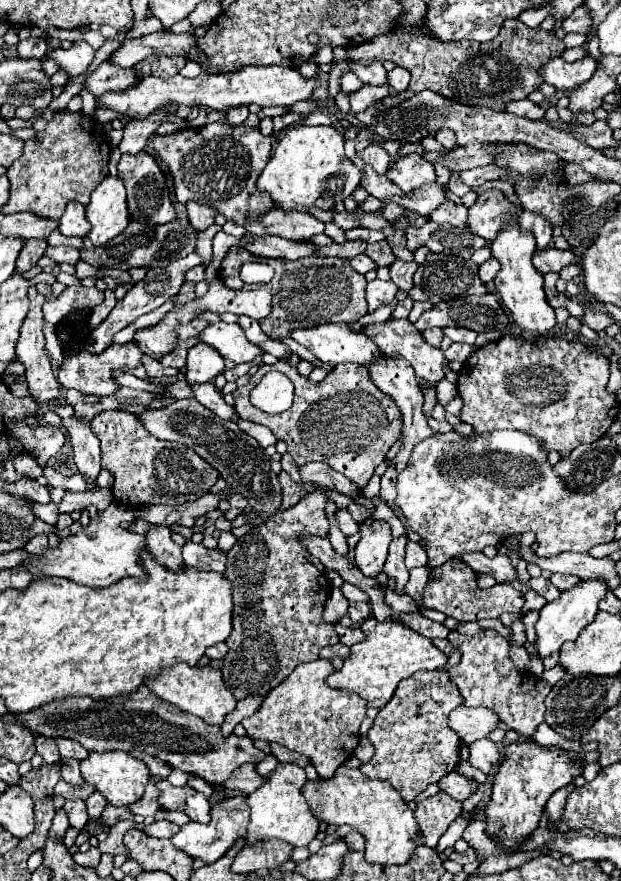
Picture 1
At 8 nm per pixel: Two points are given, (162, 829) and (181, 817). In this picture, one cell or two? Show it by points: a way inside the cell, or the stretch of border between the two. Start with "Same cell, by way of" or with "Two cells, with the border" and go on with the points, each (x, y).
Two cells, with the border (155, 822), (159, 822), (160, 820), (169, 820), (169, 822), (177, 824), (177, 826), (179, 826), (180, 828)

